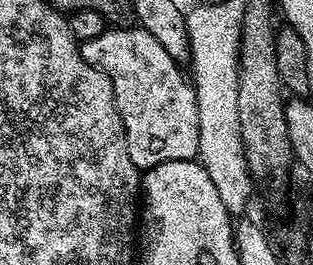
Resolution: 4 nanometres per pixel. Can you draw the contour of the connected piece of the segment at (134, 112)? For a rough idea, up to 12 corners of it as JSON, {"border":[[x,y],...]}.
{"border":[[153,34],[82,41],[129,158],[198,157],[195,86]]}

